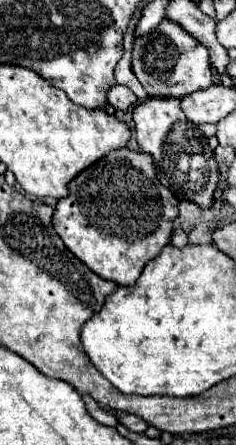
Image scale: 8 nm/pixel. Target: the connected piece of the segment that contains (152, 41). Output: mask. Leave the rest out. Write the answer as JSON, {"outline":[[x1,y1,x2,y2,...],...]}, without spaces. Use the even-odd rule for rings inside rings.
{"outline":[[163,19,157,29,149,35,137,37,133,43,133,73,153,97,185,97,195,89,205,89,213,83,211,77,211,59,207,49,193,39,189,33,183,33,179,25]]}

